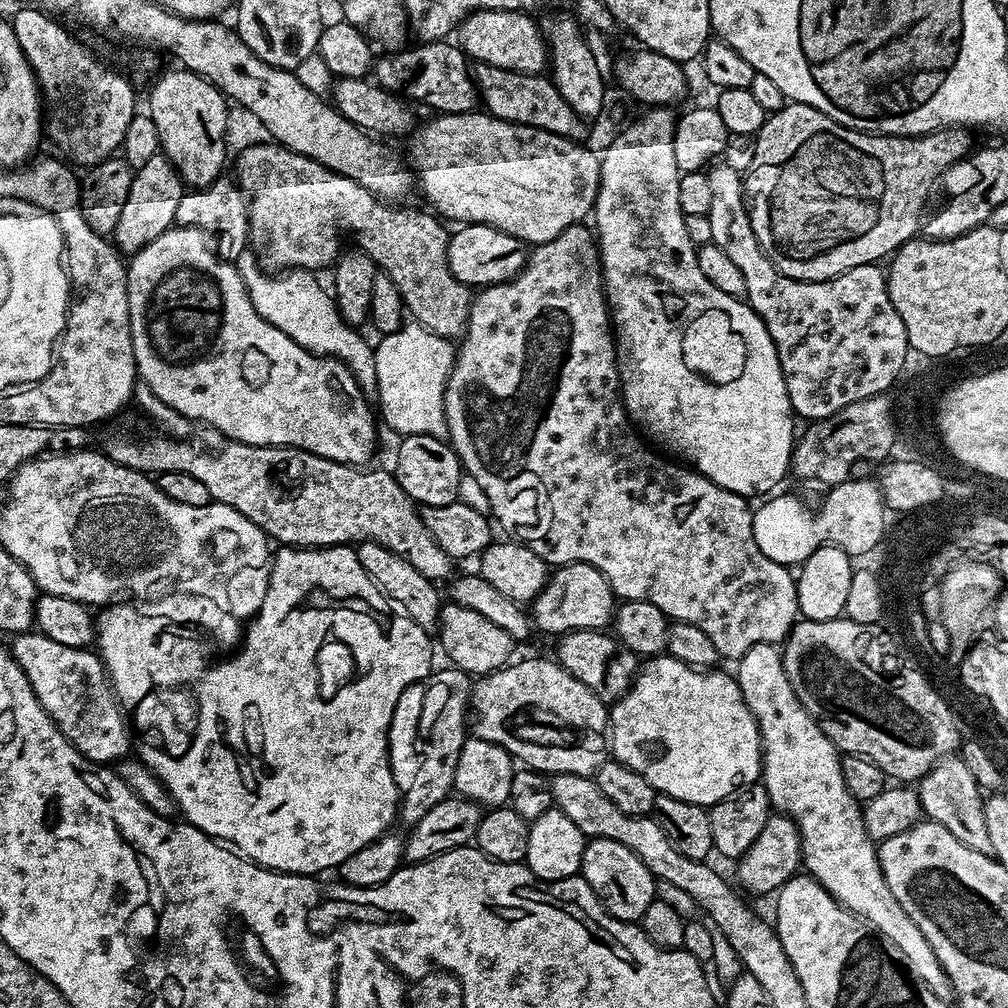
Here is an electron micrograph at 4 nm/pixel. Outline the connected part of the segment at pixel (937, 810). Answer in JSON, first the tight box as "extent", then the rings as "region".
{"extent":[918,755,991,853],"region":[[[959,755],[945,756],[937,762],[918,782],[918,791],[920,810],[927,819],[938,822],[938,826],[946,826],[946,830],[950,830],[950,834],[954,834],[958,842],[966,842],[970,850],[991,853],[984,813],[985,797],[973,774],[970,774],[969,767]]]}

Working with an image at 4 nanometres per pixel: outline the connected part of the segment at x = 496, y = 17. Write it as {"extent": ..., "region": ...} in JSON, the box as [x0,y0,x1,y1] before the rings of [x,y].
{"extent":[458,8,550,76],"region":[[[497,8],[472,12],[460,23],[458,43],[463,48],[464,55],[477,65],[489,64],[492,68],[531,76],[543,73],[550,64],[548,46],[541,25],[537,21],[535,24],[532,18],[527,12],[511,12]]]}

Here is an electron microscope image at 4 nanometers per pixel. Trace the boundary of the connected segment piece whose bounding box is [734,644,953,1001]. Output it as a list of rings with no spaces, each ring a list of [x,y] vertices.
[[[759,644],[738,662],[734,675],[740,683],[744,701],[760,728],[762,749],[762,783],[769,805],[777,813],[788,816],[800,832],[800,854],[807,875],[818,881],[849,912],[856,913],[881,932],[902,954],[906,954],[918,978],[946,1001],[953,999],[952,983],[938,962],[938,954],[930,950],[926,934],[914,926],[914,918],[898,906],[898,898],[890,894],[882,874],[877,845],[864,829],[861,801],[846,790],[840,773],[841,753],[826,738],[818,722],[798,702],[798,694],[790,686],[784,669],[784,657],[775,644]]]

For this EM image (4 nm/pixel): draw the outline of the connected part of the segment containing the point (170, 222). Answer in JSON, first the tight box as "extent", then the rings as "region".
{"extent":[114,154,186,254],"region":[[[157,154],[135,169],[132,185],[126,198],[126,206],[122,206],[122,215],[118,217],[118,226],[114,233],[114,244],[121,253],[131,254],[142,246],[154,242],[158,234],[176,224],[174,218],[178,210],[178,202],[182,202],[186,185],[177,174],[175,166],[168,157]]]}

